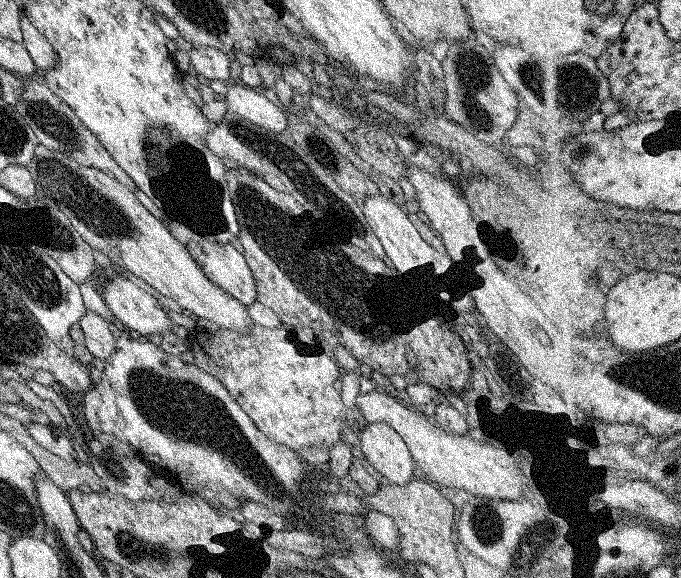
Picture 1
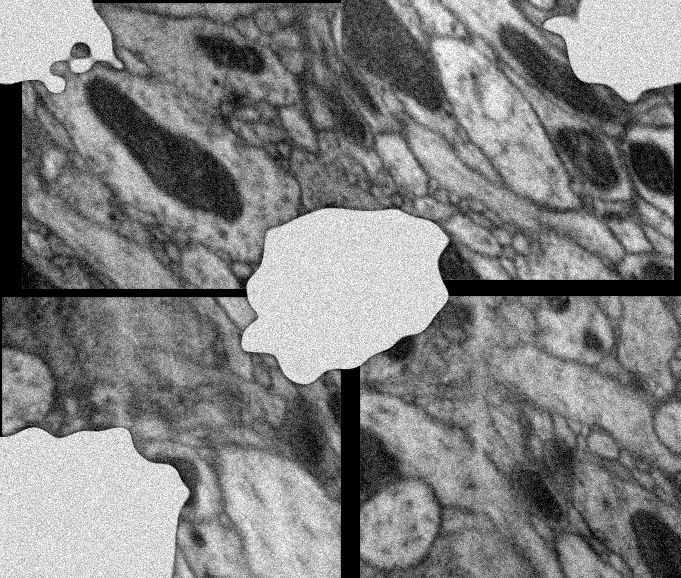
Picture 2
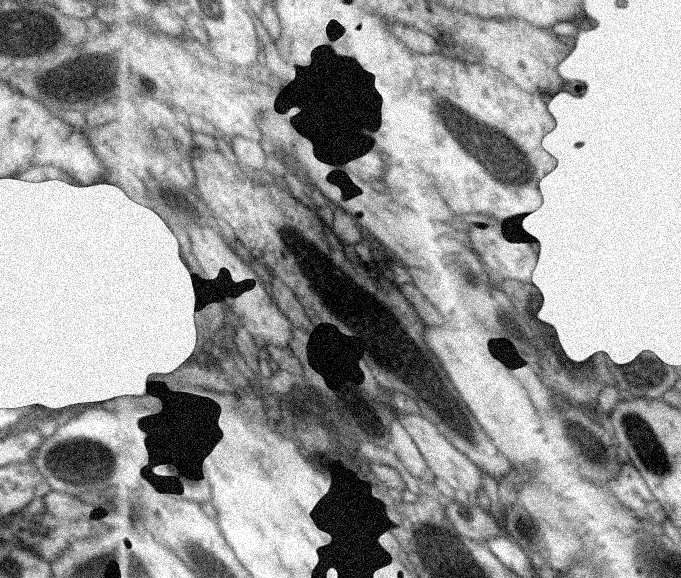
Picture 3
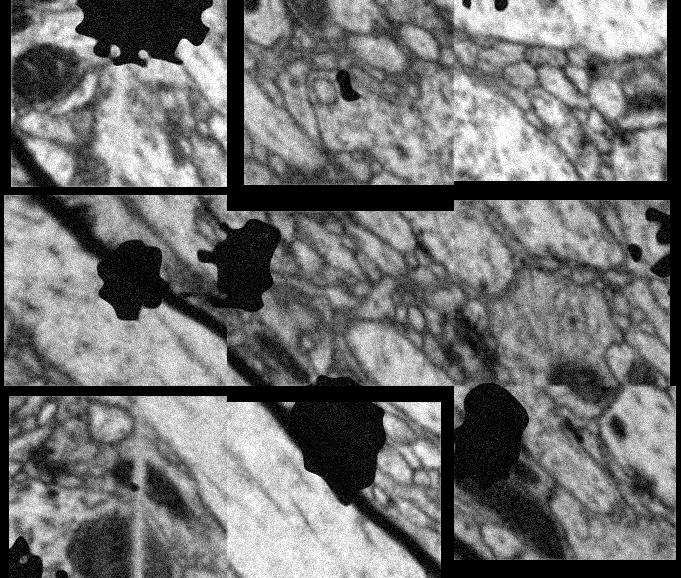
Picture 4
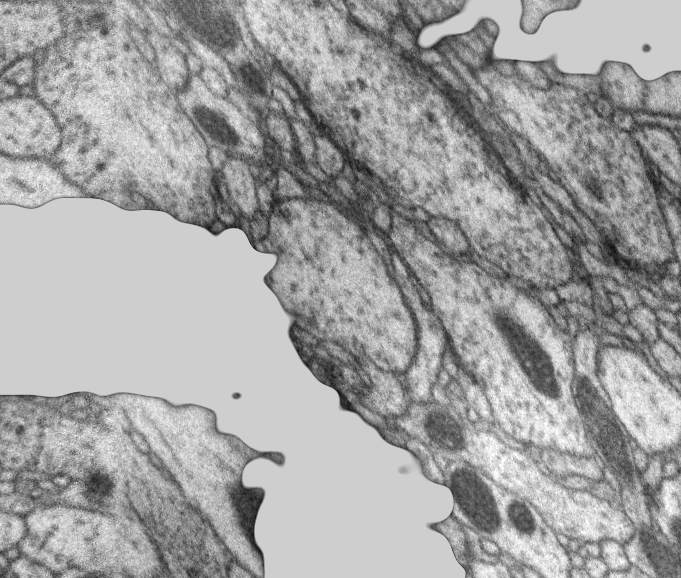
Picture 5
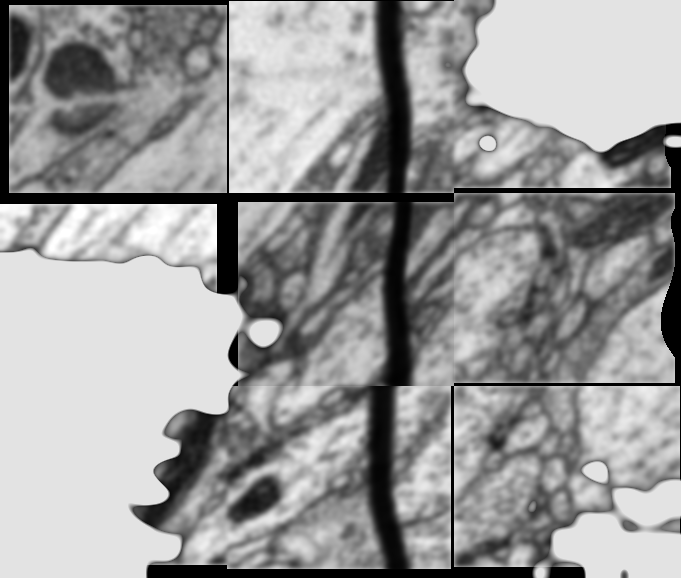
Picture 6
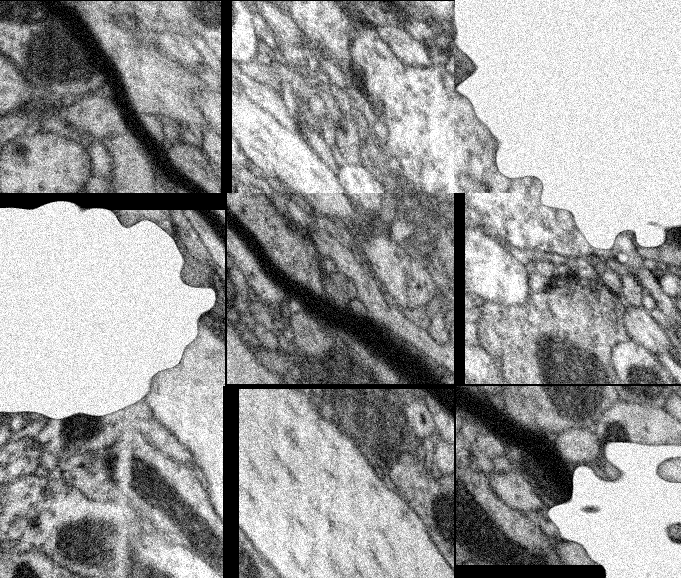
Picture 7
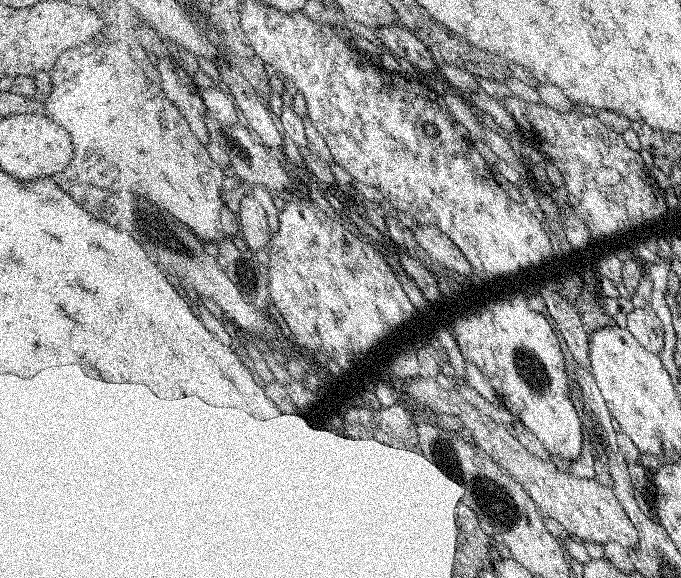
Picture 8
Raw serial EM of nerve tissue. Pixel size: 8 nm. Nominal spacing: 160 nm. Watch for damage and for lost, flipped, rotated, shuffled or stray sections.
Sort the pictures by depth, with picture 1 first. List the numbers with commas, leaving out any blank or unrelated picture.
1, 2, 3, 7, 4, 6, 8, 5

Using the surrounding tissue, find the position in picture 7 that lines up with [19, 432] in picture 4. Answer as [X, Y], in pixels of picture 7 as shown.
[7, 420]

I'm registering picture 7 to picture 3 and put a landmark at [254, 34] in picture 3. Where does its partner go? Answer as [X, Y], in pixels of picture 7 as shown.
[243, 38]

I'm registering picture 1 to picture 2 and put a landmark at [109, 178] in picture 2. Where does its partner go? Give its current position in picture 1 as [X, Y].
[260, 408]

